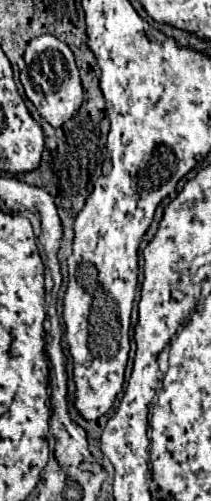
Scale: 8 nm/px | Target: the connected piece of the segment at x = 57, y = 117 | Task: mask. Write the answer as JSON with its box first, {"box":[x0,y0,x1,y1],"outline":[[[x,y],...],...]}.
{"box":[20,35,84,127],"outline":[[[40,35],[28,43],[24,61],[26,61],[26,69],[20,73],[20,81],[24,85],[26,97],[34,103],[38,113],[52,127],[60,127],[78,111],[84,97],[72,51],[68,49],[66,43],[62,43],[54,35]]]}

